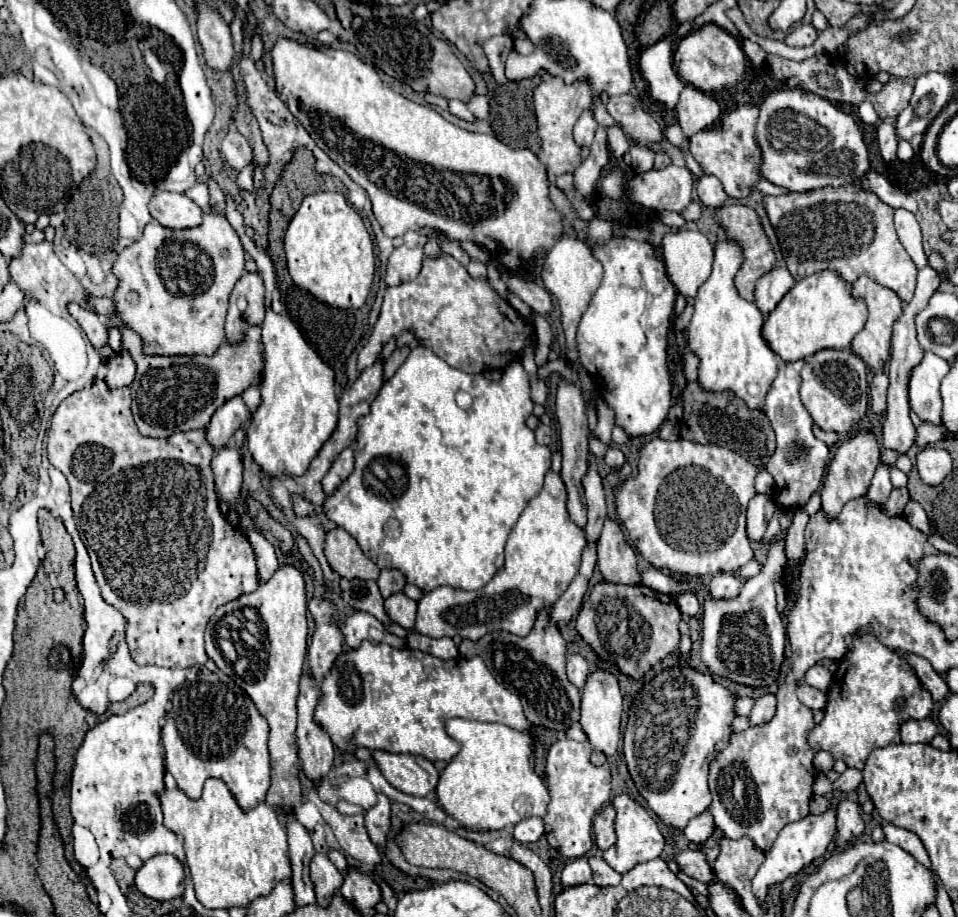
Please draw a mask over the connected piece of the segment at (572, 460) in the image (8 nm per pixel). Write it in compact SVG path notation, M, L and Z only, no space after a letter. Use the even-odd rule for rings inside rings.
M561 380L559 382L559 390L557 390L557 422L559 422L559 434L561 434L561 452L563 452L563 468L561 468L561 478L567 486L567 494L569 494L569 500L567 500L567 510L569 510L569 516L571 520L585 528L587 524L587 508L581 500L581 494L583 494L583 488L581 488L581 480L589 468L587 464L587 454L589 454L589 428L587 428L587 416L585 416L585 402L583 402L583 396L581 396L581 390L579 386L567 382L567 380Z

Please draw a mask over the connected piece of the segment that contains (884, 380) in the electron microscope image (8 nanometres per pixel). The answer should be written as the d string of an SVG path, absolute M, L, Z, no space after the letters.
M877 372L871 380L871 408L875 414L885 414L887 410L887 386L889 378L885 372Z

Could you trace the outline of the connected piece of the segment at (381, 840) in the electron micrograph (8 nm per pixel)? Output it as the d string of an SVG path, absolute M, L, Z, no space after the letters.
M379 794L377 806L367 810L365 828L367 828L371 842L379 848L381 854L385 854L387 834L389 834L389 828L391 828L391 800L387 796Z

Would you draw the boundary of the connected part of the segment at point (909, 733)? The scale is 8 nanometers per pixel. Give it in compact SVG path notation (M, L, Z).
M931 718L925 720L907 720L901 724L901 740L903 742L931 742L937 734L937 726Z

